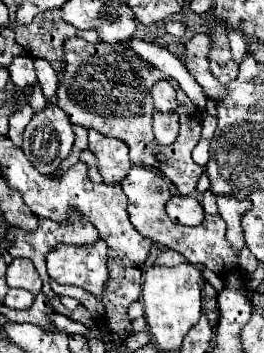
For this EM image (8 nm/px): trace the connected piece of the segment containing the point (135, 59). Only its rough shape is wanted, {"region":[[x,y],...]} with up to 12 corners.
{"region":[[64,41],[58,107],[130,147],[192,195],[202,111],[152,133],[152,87],[168,79],[126,43]]}

